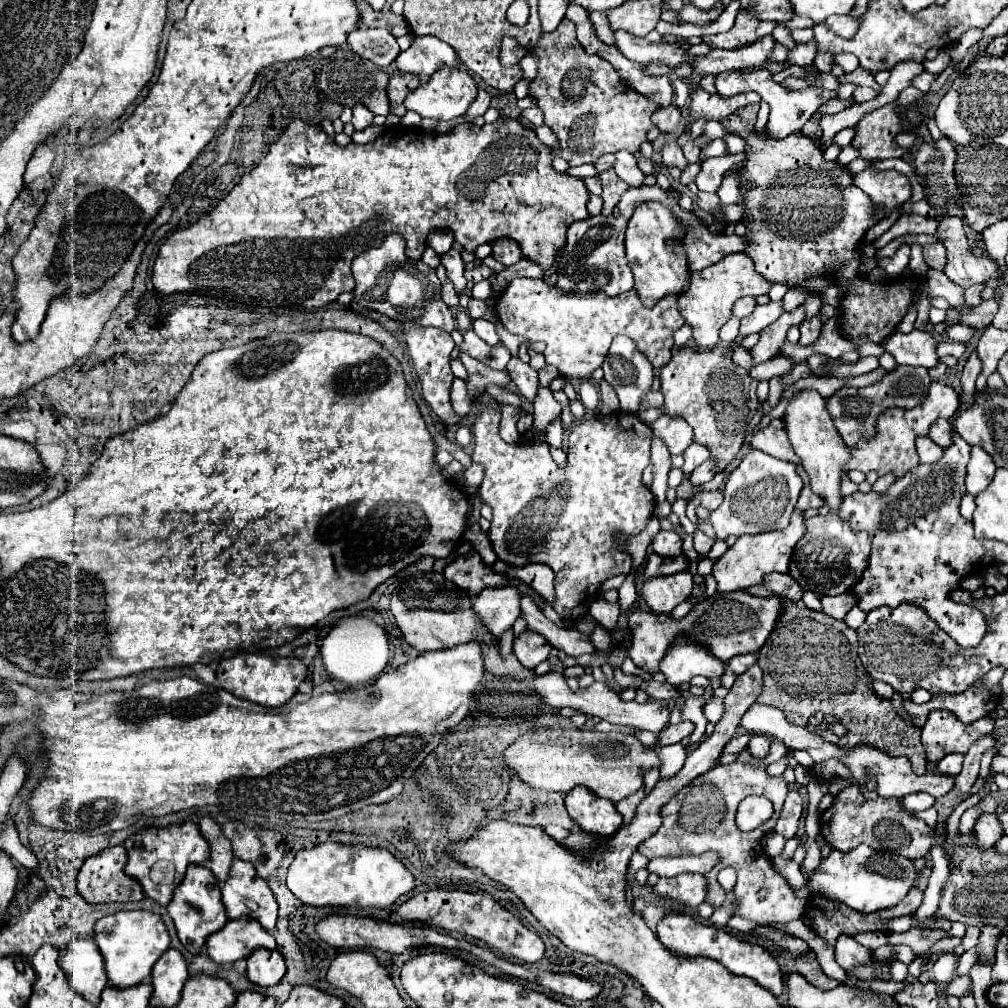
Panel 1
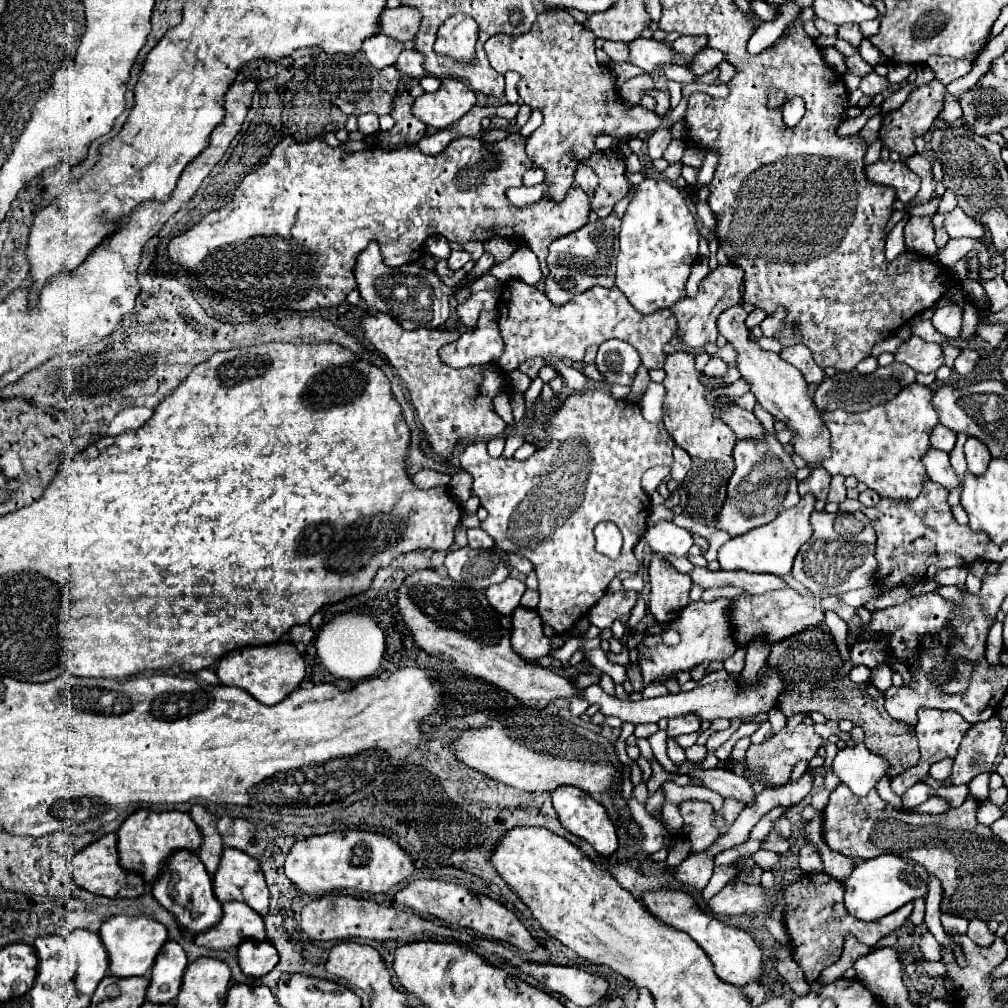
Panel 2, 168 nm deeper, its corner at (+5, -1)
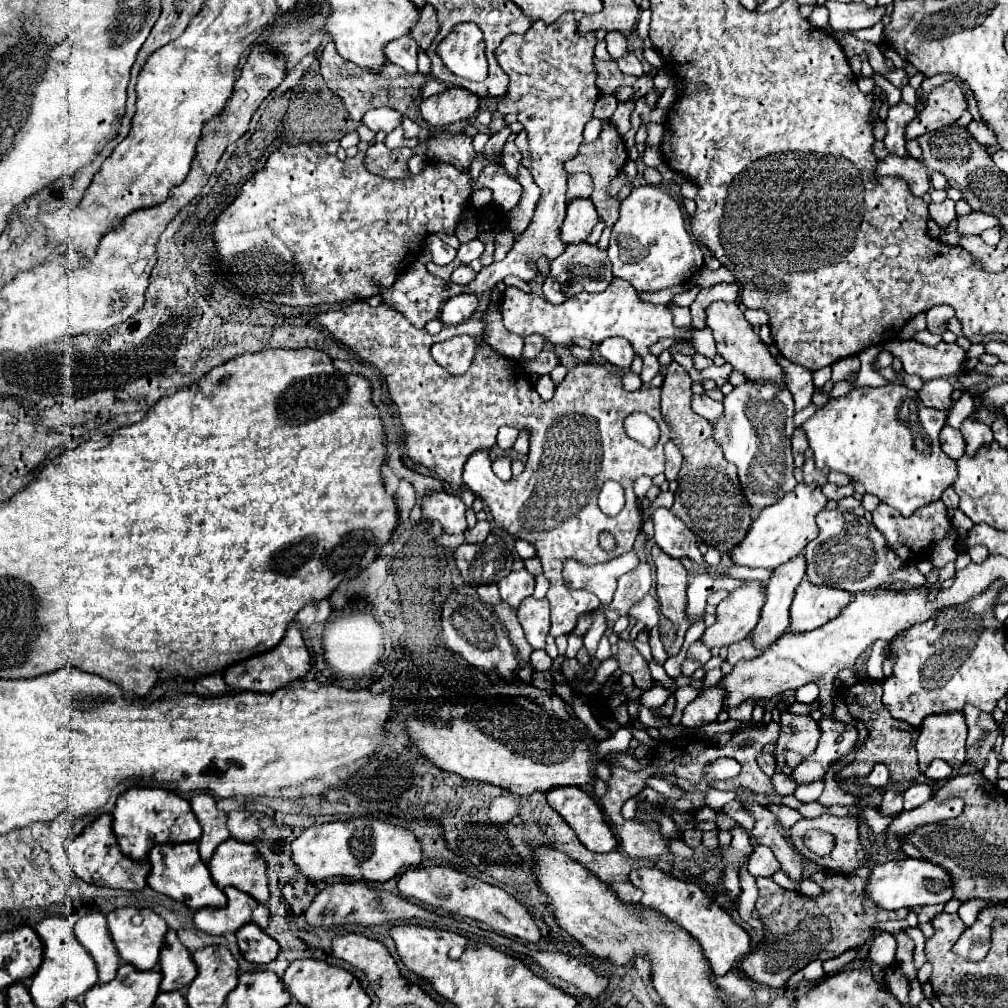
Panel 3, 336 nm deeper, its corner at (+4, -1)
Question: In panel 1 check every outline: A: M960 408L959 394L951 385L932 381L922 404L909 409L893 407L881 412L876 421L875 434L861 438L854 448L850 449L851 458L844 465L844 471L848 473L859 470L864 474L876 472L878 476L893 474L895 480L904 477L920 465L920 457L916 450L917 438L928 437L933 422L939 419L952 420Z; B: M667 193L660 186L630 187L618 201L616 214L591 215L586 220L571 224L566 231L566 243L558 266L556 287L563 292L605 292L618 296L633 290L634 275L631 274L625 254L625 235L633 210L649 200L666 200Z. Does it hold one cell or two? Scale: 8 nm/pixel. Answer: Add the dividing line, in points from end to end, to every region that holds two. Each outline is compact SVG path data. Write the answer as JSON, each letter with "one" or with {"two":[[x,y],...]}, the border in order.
{"A":"one","B":"one"}

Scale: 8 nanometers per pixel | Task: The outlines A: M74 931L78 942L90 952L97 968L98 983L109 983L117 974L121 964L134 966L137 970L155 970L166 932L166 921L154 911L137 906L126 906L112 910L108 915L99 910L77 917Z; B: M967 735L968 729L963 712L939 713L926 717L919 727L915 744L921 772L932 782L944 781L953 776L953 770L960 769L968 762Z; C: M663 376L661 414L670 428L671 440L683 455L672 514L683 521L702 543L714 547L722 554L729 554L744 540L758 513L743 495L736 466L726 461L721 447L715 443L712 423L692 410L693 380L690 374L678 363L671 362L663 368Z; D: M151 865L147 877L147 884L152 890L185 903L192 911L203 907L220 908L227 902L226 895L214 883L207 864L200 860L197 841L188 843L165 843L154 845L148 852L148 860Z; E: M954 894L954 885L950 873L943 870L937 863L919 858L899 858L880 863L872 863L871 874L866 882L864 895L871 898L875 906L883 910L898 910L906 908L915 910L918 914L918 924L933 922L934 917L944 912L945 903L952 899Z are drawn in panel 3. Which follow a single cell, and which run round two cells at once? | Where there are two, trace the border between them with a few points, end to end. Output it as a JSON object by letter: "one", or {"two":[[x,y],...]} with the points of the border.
{"A":{"two":[[107,915],[106,928],[122,962]]},"B":{"two":[[953,769],[944,760],[936,757],[922,772]]},"C":"one","D":"one","E":{"two":[[944,904],[942,902],[927,904],[920,906],[916,910]]}}

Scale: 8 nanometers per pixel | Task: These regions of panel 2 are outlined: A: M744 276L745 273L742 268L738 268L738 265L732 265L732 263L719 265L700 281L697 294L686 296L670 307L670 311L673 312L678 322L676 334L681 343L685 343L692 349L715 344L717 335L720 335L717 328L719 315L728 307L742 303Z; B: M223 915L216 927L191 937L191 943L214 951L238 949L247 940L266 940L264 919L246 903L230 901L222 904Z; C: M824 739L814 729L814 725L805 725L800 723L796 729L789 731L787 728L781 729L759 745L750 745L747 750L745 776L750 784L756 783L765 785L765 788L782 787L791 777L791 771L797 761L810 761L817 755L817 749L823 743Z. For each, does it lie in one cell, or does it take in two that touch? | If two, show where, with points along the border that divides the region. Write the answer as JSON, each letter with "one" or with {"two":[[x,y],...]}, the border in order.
{"A":"one","B":"one","C":"one"}

